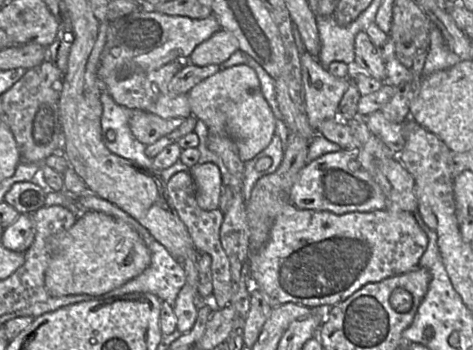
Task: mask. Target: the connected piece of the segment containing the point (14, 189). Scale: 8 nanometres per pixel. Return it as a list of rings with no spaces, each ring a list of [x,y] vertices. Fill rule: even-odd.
[[[40,181],[14,183],[4,196],[4,201],[19,214],[32,214],[45,206],[47,188]]]

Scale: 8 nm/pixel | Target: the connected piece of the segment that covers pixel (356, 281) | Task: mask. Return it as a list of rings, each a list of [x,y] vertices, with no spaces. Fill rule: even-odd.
[[[289,203],[277,215],[266,245],[250,254],[250,286],[257,288],[271,307],[292,302],[314,310],[326,310],[368,283],[416,268],[427,246],[428,237],[411,212],[375,210],[337,215],[328,211],[303,210]]]

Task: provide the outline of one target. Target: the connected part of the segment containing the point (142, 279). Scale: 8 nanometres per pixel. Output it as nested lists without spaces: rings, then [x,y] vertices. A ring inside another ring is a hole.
[[[153,240],[145,244],[151,253],[150,265],[122,286],[100,295],[115,297],[148,292],[173,306],[180,289],[186,283],[184,269],[158,241]]]

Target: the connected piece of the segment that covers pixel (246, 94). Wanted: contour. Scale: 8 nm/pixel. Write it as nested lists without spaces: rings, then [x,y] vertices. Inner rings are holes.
[[[247,64],[225,67],[196,84],[187,93],[192,115],[202,120],[212,133],[224,133],[236,144],[243,162],[254,158],[263,151],[275,134],[276,118],[264,98],[256,72]]]

